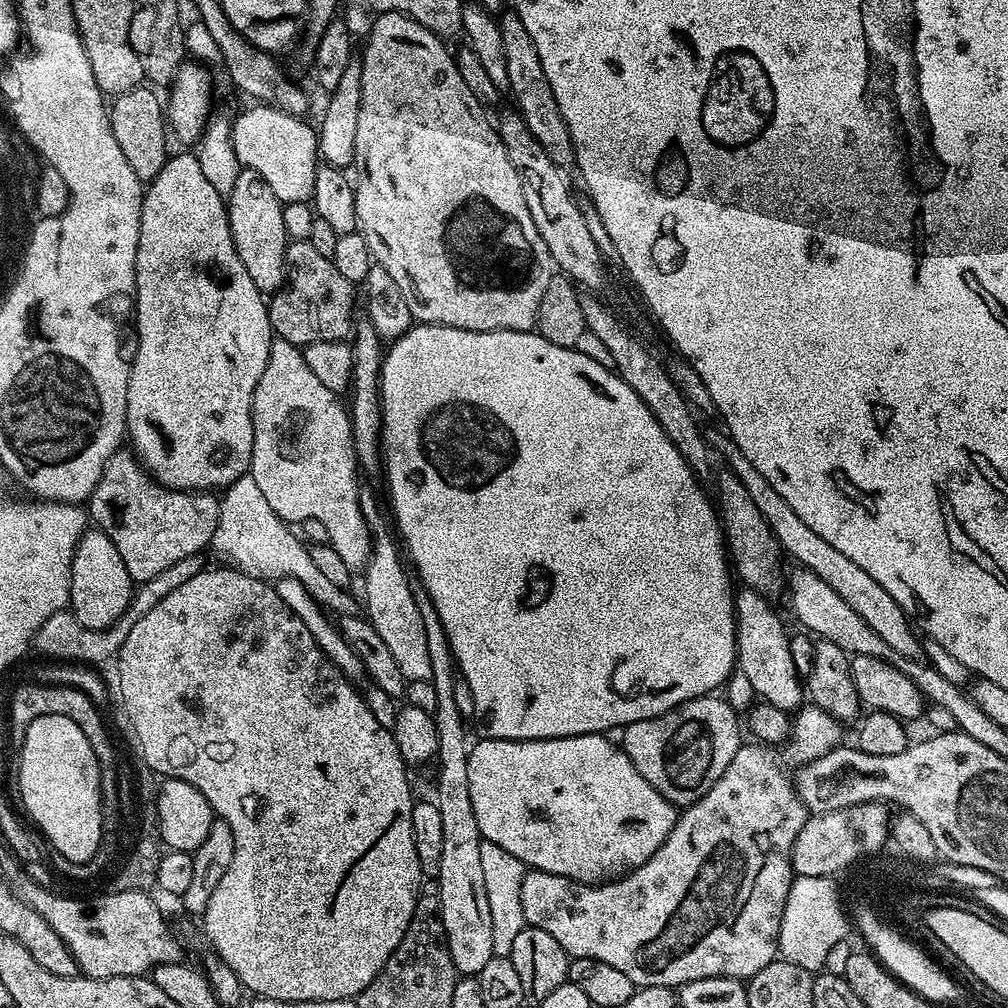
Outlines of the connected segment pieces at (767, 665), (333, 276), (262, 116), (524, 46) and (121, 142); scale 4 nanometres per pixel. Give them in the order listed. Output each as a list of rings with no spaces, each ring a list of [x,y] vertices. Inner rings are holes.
[[[741,587],[734,596],[734,607],[736,609],[736,663],[738,672],[748,679],[748,684],[757,692],[759,699],[765,704],[778,706],[778,710],[792,714],[805,703],[806,688],[802,683],[800,671],[794,666],[794,658],[790,654],[790,632],[784,629],[780,616],[771,608],[773,606],[769,599],[762,593],[752,588]]]
[[[294,240],[289,243],[284,255],[284,266],[286,287],[267,301],[268,320],[272,323],[273,333],[279,339],[288,340],[297,346],[323,340],[344,340],[354,327],[354,285],[342,278],[335,263],[329,257],[327,260],[308,240]]]
[[[254,106],[248,108],[240,117],[236,116],[232,121],[231,142],[234,154],[241,169],[256,172],[274,190],[274,194],[280,199],[281,204],[293,204],[294,202],[308,202],[312,199],[312,191],[316,188],[316,166],[318,163],[318,132],[315,127],[307,124],[307,119],[292,116],[288,112],[275,106]]]
[[[511,10],[505,11],[499,17],[498,23],[502,34],[502,50],[505,50],[508,90],[509,93],[512,92],[516,100],[517,111],[556,166],[559,168],[571,167],[575,163],[575,156],[569,128],[561,116],[561,111],[558,110],[554,92],[542,69],[541,59],[538,52],[534,50],[534,42],[530,42],[530,34],[526,34],[526,26],[522,26],[518,14]]]
[[[137,86],[131,92],[119,93],[113,99],[116,100],[113,104],[111,101],[108,120],[112,124],[114,138],[118,138],[118,146],[122,146],[122,154],[126,154],[126,162],[130,162],[134,174],[138,174],[142,182],[151,182],[169,158],[169,133],[166,131],[165,113],[161,111],[161,97],[159,100],[150,89],[144,87]],[[159,108],[160,112],[156,112]]]

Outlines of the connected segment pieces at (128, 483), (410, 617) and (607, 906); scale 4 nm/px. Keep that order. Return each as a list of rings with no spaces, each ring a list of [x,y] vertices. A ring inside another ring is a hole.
[[[117,450],[104,467],[96,489],[86,501],[86,508],[89,508],[87,511],[90,513],[91,523],[93,520],[96,523],[93,525],[105,532],[110,542],[114,542],[114,550],[118,550],[120,561],[124,563],[124,569],[130,574],[130,578],[134,582],[143,582],[153,580],[162,570],[177,564],[182,558],[201,553],[203,547],[211,545],[222,511],[221,501],[212,496],[215,495],[211,491],[183,492],[177,488],[164,488],[141,468],[140,461],[131,451]]]
[[[377,531],[373,538],[372,553],[367,564],[362,569],[364,575],[364,596],[362,595],[362,604],[366,609],[366,618],[378,630],[382,642],[386,642],[390,654],[394,654],[394,662],[398,662],[398,670],[402,670],[405,681],[409,680],[431,680],[431,666],[429,647],[426,646],[426,631],[423,626],[422,617],[418,612],[417,603],[414,602],[414,594],[411,593],[412,584],[404,574],[404,568],[400,565],[400,560],[396,557],[398,552],[397,543],[388,544],[384,540],[384,532]]]
[[[763,742],[751,743],[741,743],[738,754],[734,754],[722,778],[718,778],[718,782],[710,786],[710,790],[701,800],[694,802],[677,815],[676,824],[670,830],[666,842],[662,842],[662,846],[654,850],[654,854],[645,864],[638,866],[628,875],[603,884],[581,884],[579,880],[571,880],[558,874],[535,870],[525,871],[522,878],[522,914],[525,925],[546,930],[546,934],[552,935],[557,940],[558,946],[562,946],[562,950],[568,953],[569,957],[594,958],[598,962],[606,962],[606,966],[615,966],[617,970],[622,970],[622,974],[626,974],[626,978],[630,978],[630,982],[636,984],[637,989],[671,988],[676,990],[690,982],[719,976],[744,982],[758,974],[768,963],[776,960],[780,923],[786,906],[786,898],[790,894],[790,886],[794,879],[791,857],[794,838],[798,838],[798,832],[802,830],[810,813],[796,793],[793,777],[789,773],[788,776],[784,773],[779,758],[772,753],[775,751]]]

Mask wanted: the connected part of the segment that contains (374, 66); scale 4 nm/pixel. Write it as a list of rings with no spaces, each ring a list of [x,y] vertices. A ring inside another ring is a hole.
[[[384,12],[375,17],[372,23],[372,30],[369,32],[366,41],[366,48],[364,50],[364,61],[360,64],[360,73],[358,79],[360,81],[360,89],[362,90],[362,102],[358,110],[358,134],[354,134],[354,150],[356,151],[356,158],[354,161],[355,171],[360,171],[360,178],[356,178],[354,187],[356,189],[356,223],[358,231],[363,236],[371,259],[375,263],[380,264],[385,270],[386,274],[390,274],[390,278],[394,278],[394,286],[398,286],[398,290],[402,290],[402,298],[406,298],[406,306],[410,306],[410,314],[413,321],[422,324],[441,324],[442,326],[454,326],[462,330],[474,330],[475,332],[501,332],[502,330],[510,330],[511,332],[530,332],[536,327],[536,315],[539,312],[539,303],[542,302],[542,294],[546,291],[546,286],[550,283],[550,278],[554,273],[554,265],[550,258],[550,250],[546,250],[546,242],[542,242],[542,234],[538,234],[538,226],[534,226],[534,218],[530,218],[530,210],[526,206],[526,194],[522,194],[522,186],[524,181],[520,179],[518,170],[514,170],[514,166],[510,162],[510,158],[506,154],[506,146],[500,141],[499,131],[494,127],[490,121],[484,117],[485,110],[482,104],[476,100],[473,93],[466,88],[466,83],[462,80],[462,75],[458,72],[453,53],[447,52],[443,39],[436,36],[433,32],[422,26],[417,20],[410,19],[410,17],[400,12]]]

